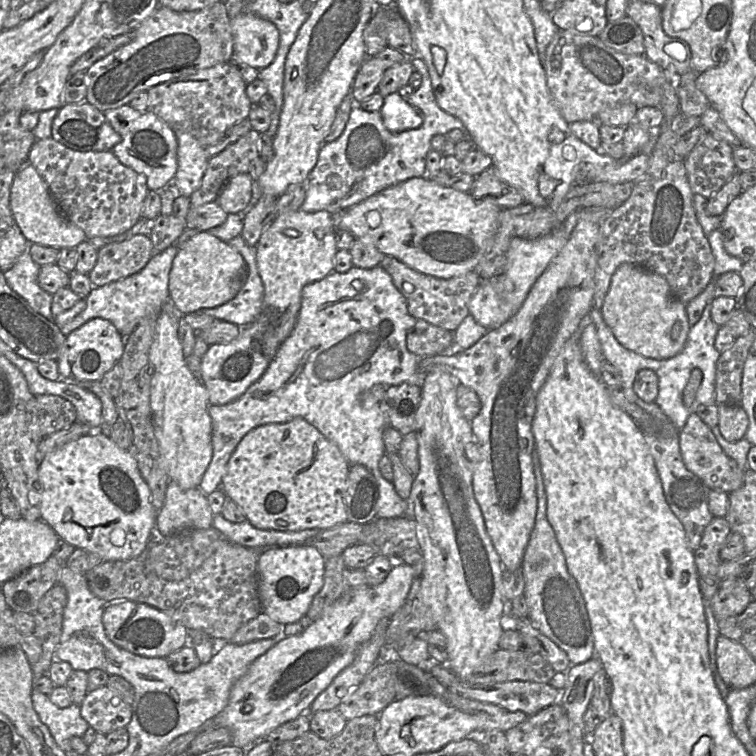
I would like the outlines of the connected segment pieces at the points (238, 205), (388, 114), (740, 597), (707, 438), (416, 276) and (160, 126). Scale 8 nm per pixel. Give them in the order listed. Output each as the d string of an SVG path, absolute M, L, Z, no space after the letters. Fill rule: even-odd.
M249 173L230 178L220 190L216 202L227 214L242 214L250 207L252 179Z
M397 92L384 97L380 114L385 127L393 133L416 129L423 123L421 113Z
M732 577L720 583L711 606L718 620L741 614L752 600L751 592L741 578Z
M691 414L679 431L679 447L686 468L695 474L710 489L730 492L740 488L744 482L745 469L725 454L715 436L696 414Z
M384 255L380 266L391 276L394 286L407 300L407 310L411 316L450 332L454 332L469 315L469 301L482 282L474 271L450 279L426 275L388 255Z
M123 105L103 113L113 129L121 136L121 141L112 149L117 159L143 175L149 190L157 191L165 187L177 171L178 143L173 129L154 113L138 112L130 105Z

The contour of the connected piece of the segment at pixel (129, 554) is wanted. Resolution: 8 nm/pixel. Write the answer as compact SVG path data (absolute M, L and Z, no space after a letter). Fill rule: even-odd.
M91 432L48 453L38 465L41 487L41 520L75 548L97 554L103 561L129 560L141 554L155 530L157 512L151 503L151 491L142 478L129 450L118 447L99 432Z

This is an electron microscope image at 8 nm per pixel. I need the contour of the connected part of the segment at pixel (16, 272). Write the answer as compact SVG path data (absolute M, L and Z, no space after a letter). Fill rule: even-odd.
M27 250L17 259L12 268L3 272L3 276L10 288L21 296L35 312L39 313L46 319L52 319L51 302L53 295L47 293L39 286L39 270L40 266L33 261Z

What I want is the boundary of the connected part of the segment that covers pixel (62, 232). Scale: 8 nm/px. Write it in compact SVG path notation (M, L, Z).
M30 163L22 167L14 178L10 205L17 226L31 244L37 243L62 249L76 248L78 244L87 240L84 231L61 213L47 184Z

